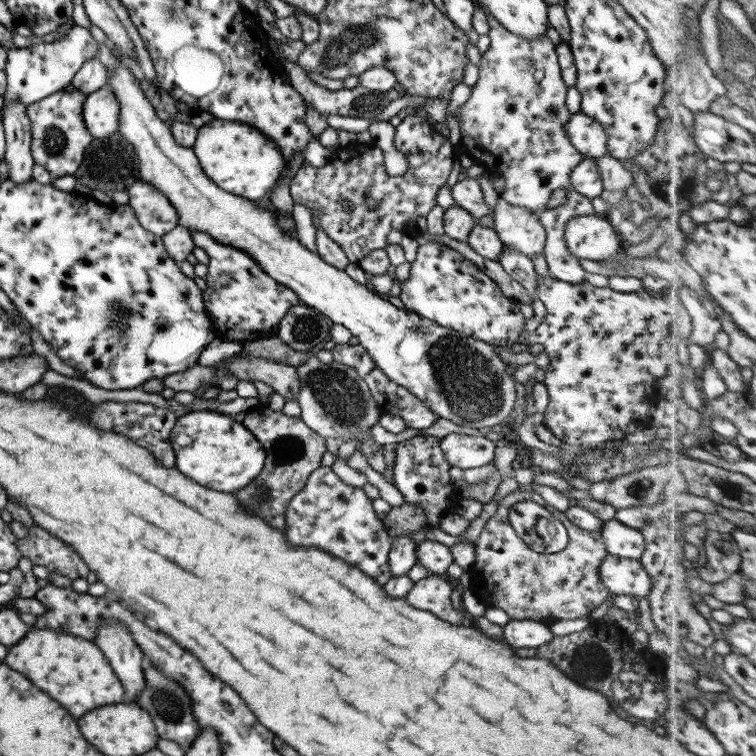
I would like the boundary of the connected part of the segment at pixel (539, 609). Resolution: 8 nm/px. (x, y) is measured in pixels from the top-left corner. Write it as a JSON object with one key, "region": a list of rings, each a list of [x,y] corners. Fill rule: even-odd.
{"region":[[[517,489],[501,499],[496,514],[488,520],[473,546],[476,552],[476,559],[474,559],[474,563],[472,563],[468,571],[469,589],[474,592],[474,596],[479,598],[487,609],[500,608],[500,610],[504,610],[510,616],[510,620],[536,620],[536,622],[550,625],[559,620],[584,618],[584,616],[589,615],[592,608],[598,608],[611,594],[610,590],[607,590],[606,586],[603,586],[598,577],[598,568],[608,554],[601,534],[575,526],[567,520],[565,512],[555,510],[552,506],[549,506],[542,499],[542,496],[533,490]],[[524,501],[540,504],[540,506],[546,508],[548,512],[551,512],[556,519],[562,522],[569,537],[567,549],[552,554],[540,554],[530,550],[518,538],[517,533],[510,525],[509,512],[518,502]]]}

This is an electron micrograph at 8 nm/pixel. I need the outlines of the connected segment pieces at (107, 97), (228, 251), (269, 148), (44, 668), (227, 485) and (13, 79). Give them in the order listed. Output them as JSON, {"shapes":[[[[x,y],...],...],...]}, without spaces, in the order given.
{"shapes":[[[[108,86],[86,96],[83,118],[92,138],[108,138],[120,128],[120,106]]],[[[190,230],[190,233],[195,246],[204,248],[209,256],[205,278],[208,287],[203,291],[203,300],[217,338],[246,343],[276,337],[280,320],[290,308],[300,304],[296,292],[270,278],[244,250],[220,244],[206,232]]],[[[211,119],[200,127],[192,150],[202,171],[222,190],[251,201],[268,196],[283,168],[282,152],[266,134],[238,121]]],[[[50,627],[31,628],[15,646],[9,648],[5,663],[26,674],[40,690],[58,700],[74,718],[80,718],[92,708],[116,704],[124,698],[124,686],[116,678],[102,650],[90,640],[62,633]]],[[[208,409],[189,411],[176,419],[171,438],[177,434],[190,436],[192,443],[190,446],[178,446],[171,441],[169,455],[176,458],[176,468],[184,476],[206,488],[233,493],[250,484],[264,467],[266,458],[264,447],[243,423],[237,422],[230,415]]],[[[74,25],[69,34],[60,41],[35,42],[29,48],[8,48],[8,61],[4,73],[7,76],[7,92],[4,104],[22,102],[27,106],[39,102],[71,84],[78,70],[92,58],[96,58],[98,44],[85,34],[80,26]]]]}

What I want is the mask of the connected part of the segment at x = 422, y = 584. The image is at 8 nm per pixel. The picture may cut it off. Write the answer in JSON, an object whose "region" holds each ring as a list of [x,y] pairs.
{"region":[[[428,575],[424,580],[414,583],[404,599],[414,608],[432,612],[438,618],[458,626],[462,624],[464,616],[469,615],[466,610],[456,610],[453,607],[450,599],[453,588],[454,583]]]}

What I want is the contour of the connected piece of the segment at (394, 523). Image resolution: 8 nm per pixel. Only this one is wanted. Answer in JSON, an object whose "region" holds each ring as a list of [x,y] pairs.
{"region":[[[404,502],[398,507],[392,507],[382,522],[392,540],[412,535],[416,530],[427,526],[425,512],[408,502]]]}

